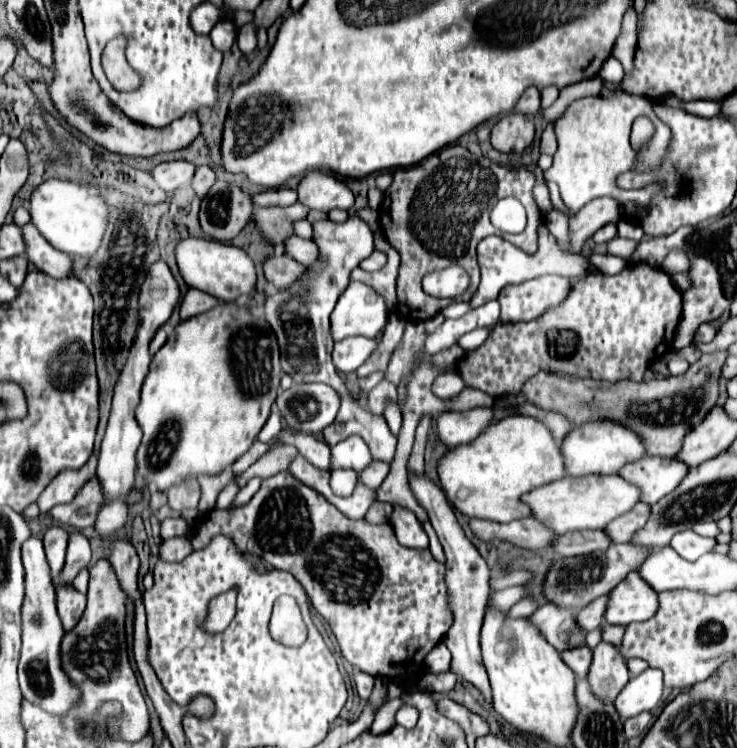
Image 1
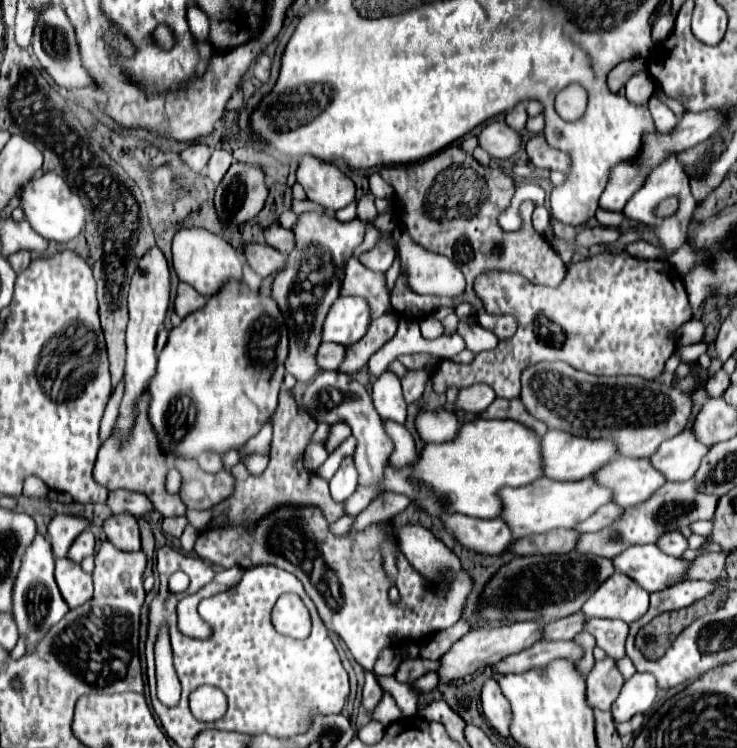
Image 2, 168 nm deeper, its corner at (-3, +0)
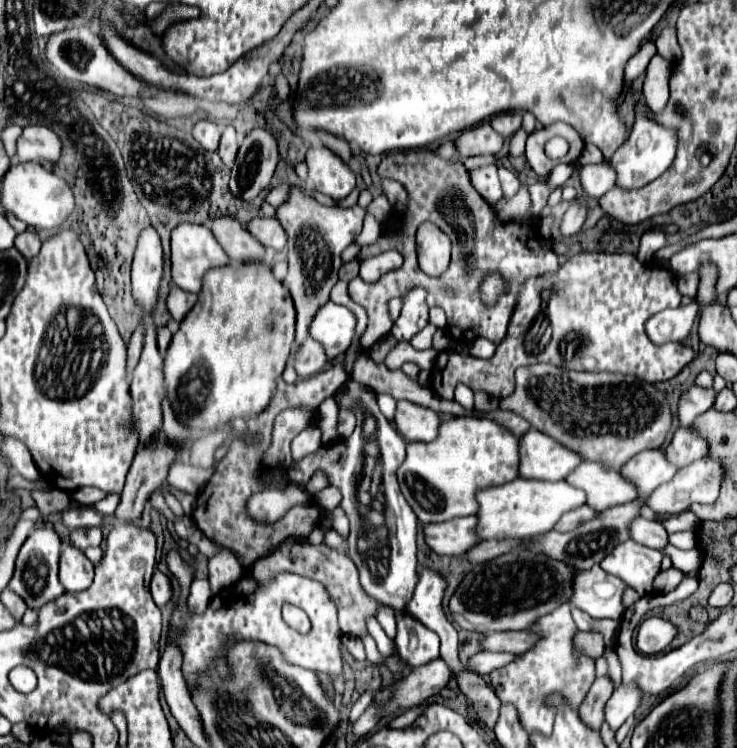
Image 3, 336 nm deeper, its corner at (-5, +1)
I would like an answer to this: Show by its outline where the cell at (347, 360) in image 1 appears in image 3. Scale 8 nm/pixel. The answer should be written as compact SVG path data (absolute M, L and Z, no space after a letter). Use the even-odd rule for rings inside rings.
M308 337L306 343L296 351L296 371L300 377L320 373L328 365L328 361L330 359L326 357L324 347L312 337Z

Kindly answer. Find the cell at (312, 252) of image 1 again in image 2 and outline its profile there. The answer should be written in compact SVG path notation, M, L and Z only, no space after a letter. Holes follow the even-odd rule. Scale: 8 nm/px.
M270 224L268 228L264 228L264 240L284 256L290 254L290 250L294 248L292 230L286 230L286 228L276 226L276 224Z

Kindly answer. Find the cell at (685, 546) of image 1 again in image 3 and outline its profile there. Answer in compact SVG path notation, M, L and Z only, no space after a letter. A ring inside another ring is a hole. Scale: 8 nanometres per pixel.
M642 517L638 519L638 523L634 523L632 539L652 549L664 549L668 545L668 531L662 527L662 523Z

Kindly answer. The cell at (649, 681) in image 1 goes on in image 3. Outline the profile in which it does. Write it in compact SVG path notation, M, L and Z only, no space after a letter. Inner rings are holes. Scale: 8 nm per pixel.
M636 683L618 685L606 703L606 721L616 731L640 707L644 691Z

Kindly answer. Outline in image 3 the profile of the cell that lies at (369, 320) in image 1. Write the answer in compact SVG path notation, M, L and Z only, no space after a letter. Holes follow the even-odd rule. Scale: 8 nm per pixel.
M326 303L322 311L314 317L314 323L310 325L310 337L318 339L326 347L326 355L330 359L344 355L344 351L350 347L356 331L356 315L336 303Z

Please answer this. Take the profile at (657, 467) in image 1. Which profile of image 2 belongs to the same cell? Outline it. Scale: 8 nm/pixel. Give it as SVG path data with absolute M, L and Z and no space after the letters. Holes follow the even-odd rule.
M616 456L612 464L604 464L604 468L596 472L594 480L606 488L612 488L612 502L622 508L644 502L666 482L646 458L626 456Z

